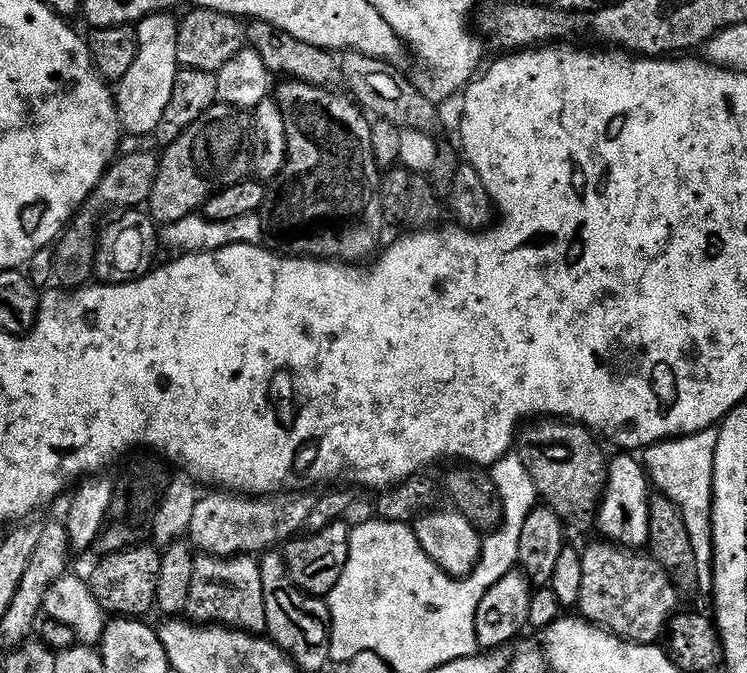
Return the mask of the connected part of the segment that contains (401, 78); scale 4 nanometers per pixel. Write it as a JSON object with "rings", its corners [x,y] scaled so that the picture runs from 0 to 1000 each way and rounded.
{"rings":[[[465,77],[456,85],[455,108],[465,135],[486,163],[507,178],[519,180],[537,193],[582,198],[586,163],[582,150],[546,119],[530,98],[518,89],[495,88],[482,77]]]}

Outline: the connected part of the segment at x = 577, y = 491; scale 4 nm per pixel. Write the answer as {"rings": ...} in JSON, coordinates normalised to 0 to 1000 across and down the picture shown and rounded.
{"rings":[[[734,621],[703,632],[692,643],[692,664],[696,685],[715,716],[716,728],[730,753],[747,764],[756,783],[774,790],[784,790],[798,776],[798,762],[807,740],[814,704],[814,681],[798,660],[799,649],[780,632],[770,632],[755,624]]]}

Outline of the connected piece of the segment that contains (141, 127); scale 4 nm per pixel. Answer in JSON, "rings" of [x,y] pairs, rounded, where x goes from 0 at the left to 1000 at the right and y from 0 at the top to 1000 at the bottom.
{"rings":[[[207,18],[181,37],[179,46],[183,62],[183,80],[169,113],[158,120],[154,132],[155,162],[161,166],[161,181],[167,198],[177,202],[202,204],[209,189],[217,181],[217,169],[222,169],[222,156],[228,153],[228,140],[233,140],[233,122],[242,107],[238,92],[238,45],[241,43],[237,25],[224,18]]]}

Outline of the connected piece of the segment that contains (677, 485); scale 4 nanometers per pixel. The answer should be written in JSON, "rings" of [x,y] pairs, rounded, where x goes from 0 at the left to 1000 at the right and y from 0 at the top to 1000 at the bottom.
{"rings":[[[946,636],[932,642],[928,648],[912,648],[873,661],[859,672],[859,688],[871,724],[882,736],[890,737],[908,752],[913,770],[918,776],[918,788],[924,788],[924,807],[929,810],[929,829],[934,829],[937,842],[936,878],[944,883],[953,878],[953,724],[956,722],[956,675],[961,669],[961,640]]]}

